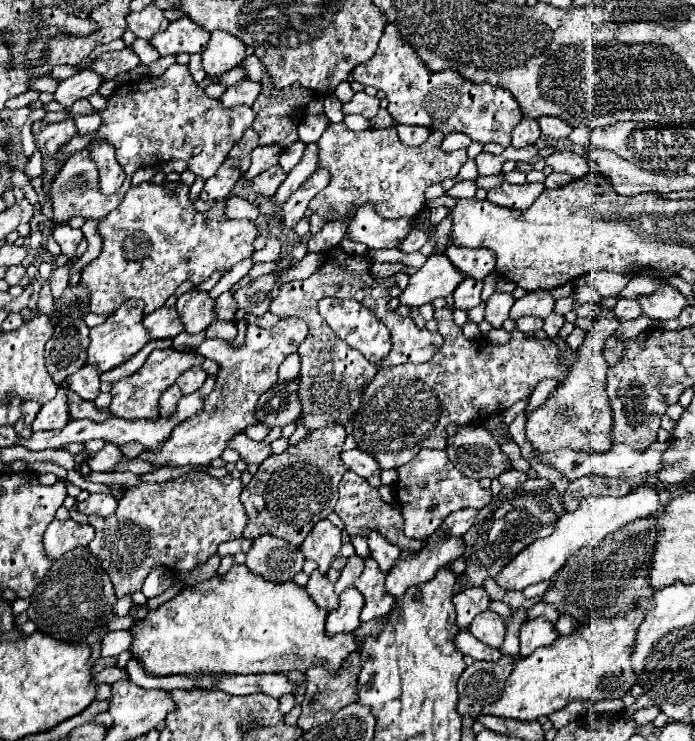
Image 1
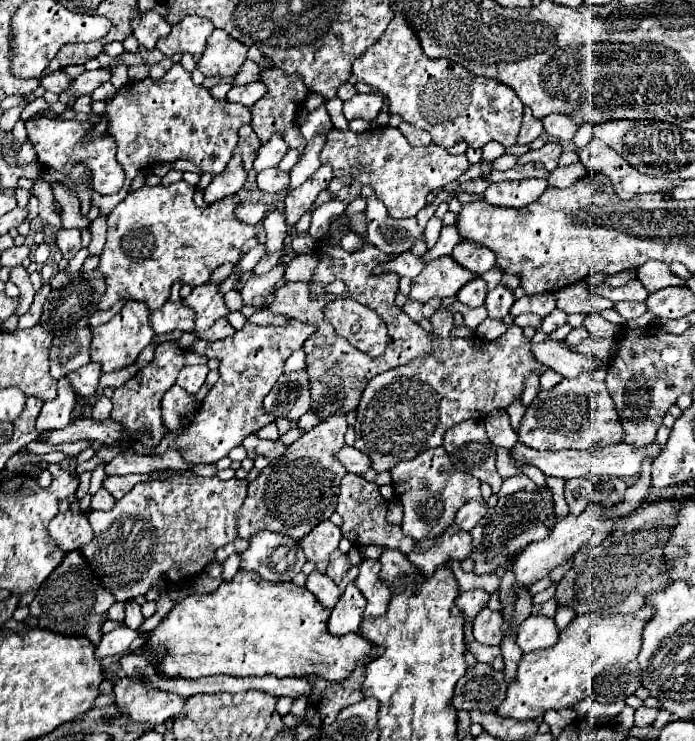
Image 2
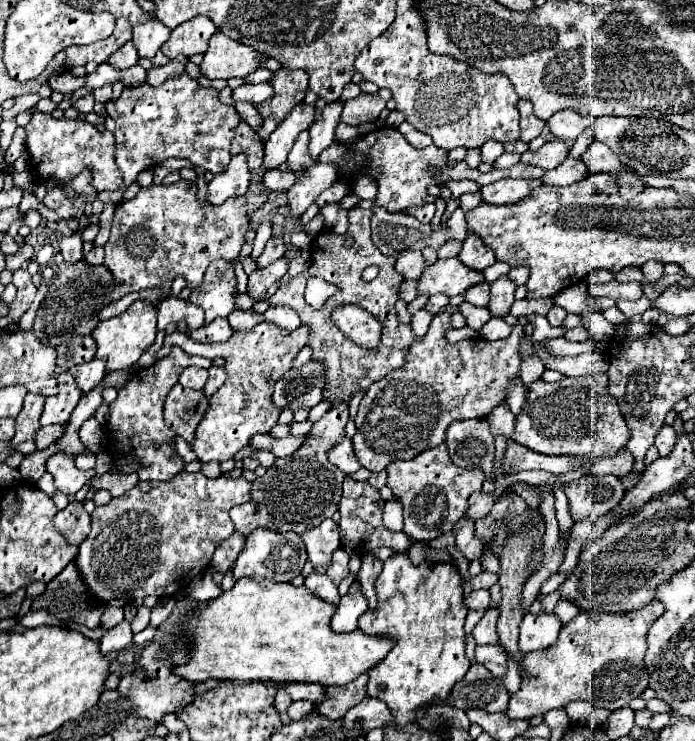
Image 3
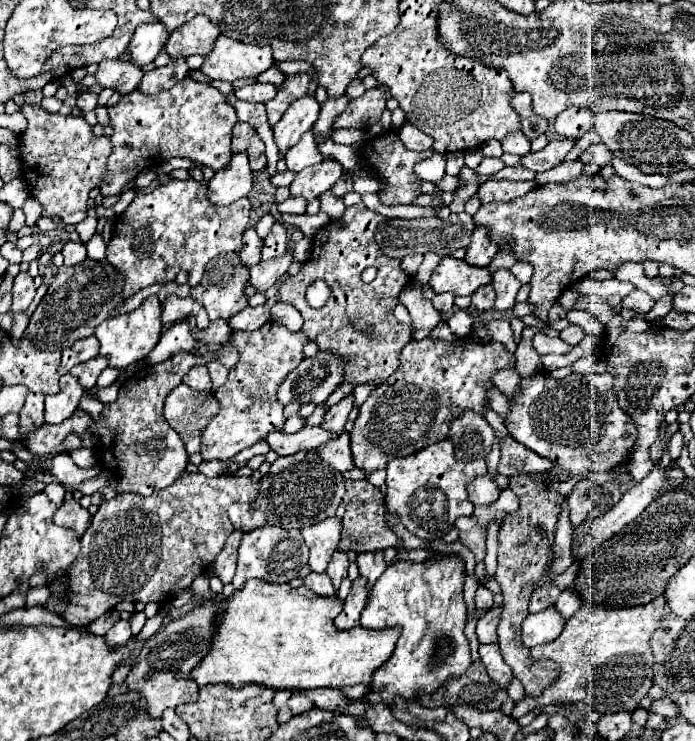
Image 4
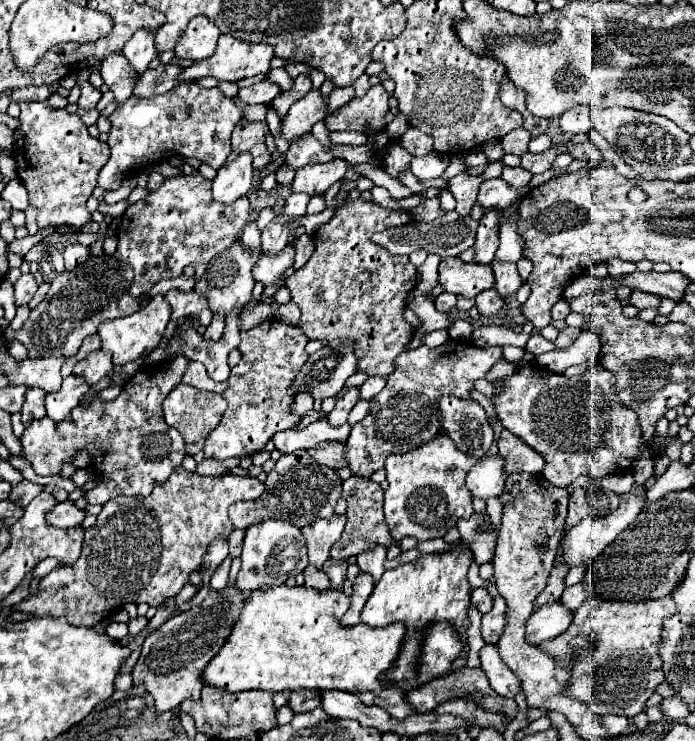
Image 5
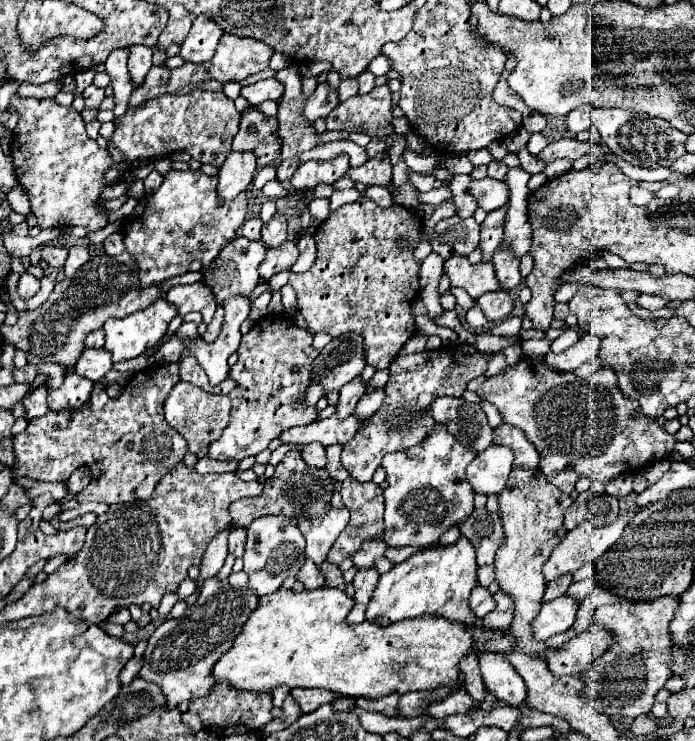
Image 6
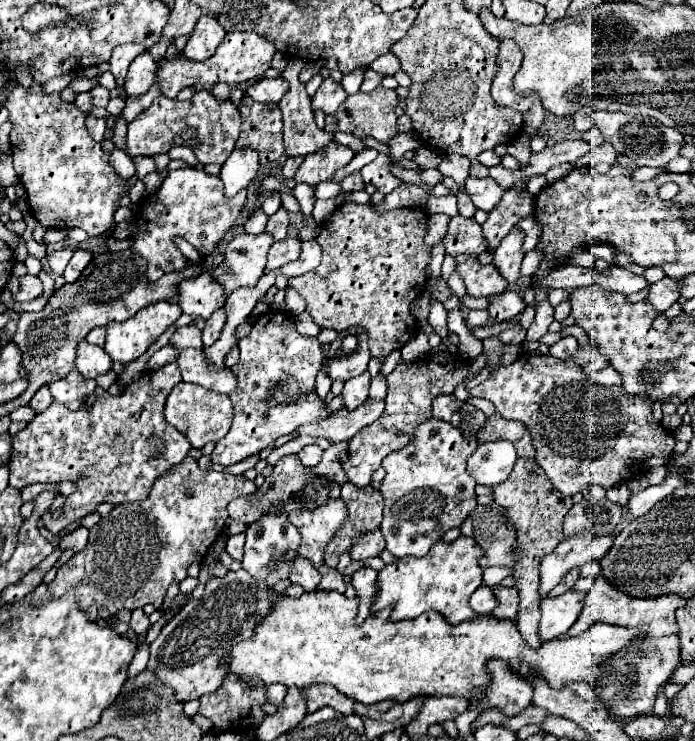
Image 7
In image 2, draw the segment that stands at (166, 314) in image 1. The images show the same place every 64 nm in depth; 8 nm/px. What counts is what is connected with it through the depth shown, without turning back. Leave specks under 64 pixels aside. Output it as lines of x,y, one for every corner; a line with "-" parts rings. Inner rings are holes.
166,302
160,310
150,314
150,324
156,336
180,332
192,332
194,328
194,312
188,310
182,302

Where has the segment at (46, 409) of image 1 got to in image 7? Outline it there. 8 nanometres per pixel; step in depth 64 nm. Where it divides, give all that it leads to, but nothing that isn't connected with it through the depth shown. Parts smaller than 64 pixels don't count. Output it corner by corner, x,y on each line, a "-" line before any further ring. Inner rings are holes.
74,370
66,378
62,378
58,382
52,382
48,388
50,388
52,398
56,402
62,402
62,404
68,406
76,400
92,396
92,392
96,388
96,380
86,380
78,370

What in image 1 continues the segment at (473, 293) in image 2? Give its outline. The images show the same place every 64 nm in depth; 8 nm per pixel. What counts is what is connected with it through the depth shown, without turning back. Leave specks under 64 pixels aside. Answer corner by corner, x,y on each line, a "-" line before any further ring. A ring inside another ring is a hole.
464,278
456,290
452,292
452,298
454,298
454,308
460,308
460,310
472,310
474,306
478,306
482,300
480,300
480,292
482,292
482,284
480,280
472,280
472,278

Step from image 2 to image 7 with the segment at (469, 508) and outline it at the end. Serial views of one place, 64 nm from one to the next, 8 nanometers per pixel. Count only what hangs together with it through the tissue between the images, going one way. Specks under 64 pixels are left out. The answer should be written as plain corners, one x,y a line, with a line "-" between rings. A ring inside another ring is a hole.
506,440
484,442
470,456
468,474
476,484
496,488
496,484
502,484
512,472
516,458
516,448

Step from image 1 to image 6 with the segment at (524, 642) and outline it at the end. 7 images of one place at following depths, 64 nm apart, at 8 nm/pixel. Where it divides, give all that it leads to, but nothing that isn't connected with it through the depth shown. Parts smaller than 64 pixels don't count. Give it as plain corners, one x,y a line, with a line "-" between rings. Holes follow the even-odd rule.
560,596
556,600
544,602
540,614
536,620
532,620
532,630
534,630
534,640
546,640
554,634
566,632
578,612
578,604
570,596

